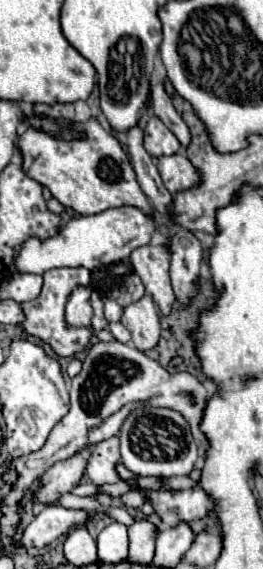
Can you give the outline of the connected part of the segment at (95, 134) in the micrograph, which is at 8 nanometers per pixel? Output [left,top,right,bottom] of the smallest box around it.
[18,118,154,218]

